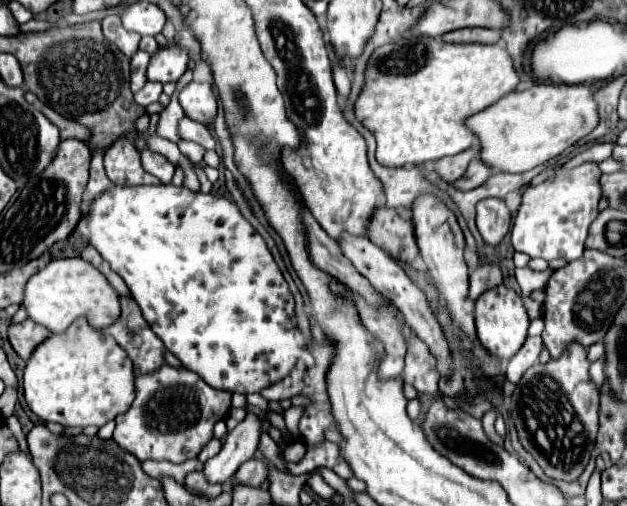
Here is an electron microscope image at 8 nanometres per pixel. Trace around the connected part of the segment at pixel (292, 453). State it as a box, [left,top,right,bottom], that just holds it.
[283,443,307,463]

